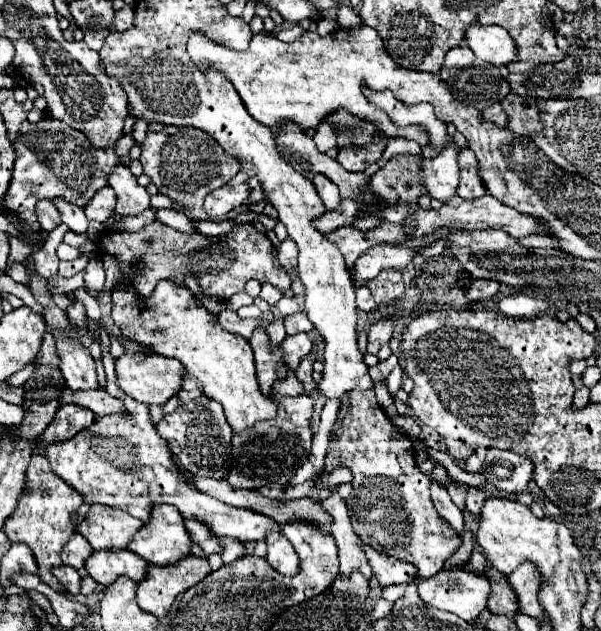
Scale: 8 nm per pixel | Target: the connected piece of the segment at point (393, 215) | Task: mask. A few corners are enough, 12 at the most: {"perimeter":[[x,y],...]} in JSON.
{"perimeter":[[490,194],[436,210],[382,208],[382,220],[414,220],[416,238],[438,228],[496,228],[512,238],[538,232],[540,220]]}

